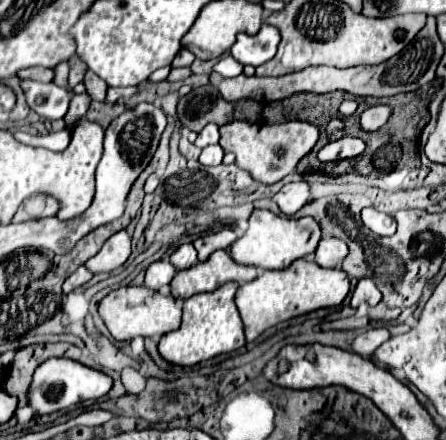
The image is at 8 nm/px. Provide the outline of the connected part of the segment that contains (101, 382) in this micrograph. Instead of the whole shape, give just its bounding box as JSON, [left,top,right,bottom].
[29,358,113,414]

